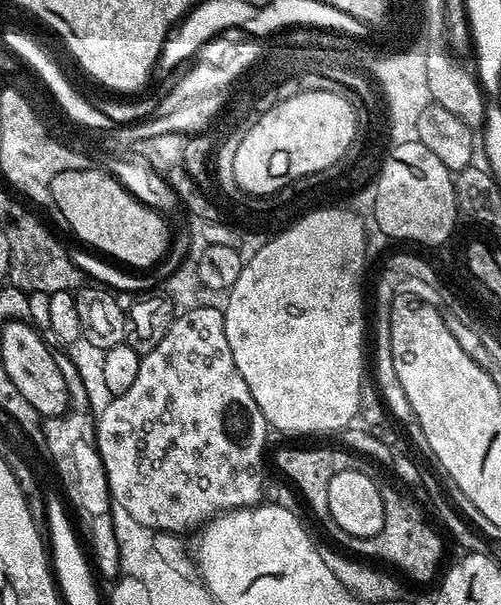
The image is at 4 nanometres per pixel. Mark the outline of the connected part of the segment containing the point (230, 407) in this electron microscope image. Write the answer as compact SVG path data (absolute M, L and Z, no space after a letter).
M199 304L192 310L183 310L168 328L164 340L152 348L152 352L141 355L142 363L136 372L136 380L128 388L128 392L113 395L110 403L102 410L102 415L96 418L96 445L98 455L102 458L106 479L110 485L110 496L113 505L124 508L125 511L146 525L153 532L185 535L185 530L197 531L205 527L211 520L231 511L248 506L257 506L262 498L262 457L266 454L266 430L268 423L260 412L252 392L248 392L248 384L244 384L244 376L240 376L240 368L236 368L236 360L232 360L232 348L228 348L228 336L224 332L222 310L219 307Z

